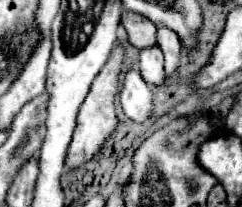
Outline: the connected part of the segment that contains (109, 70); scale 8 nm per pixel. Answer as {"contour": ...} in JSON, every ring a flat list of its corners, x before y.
{"contour":[[114,48,110,60,106,62,106,66,100,70,98,78,92,82,90,94,86,96,80,112,78,112,78,120,76,120,76,130,74,130,74,138,70,142,70,150,66,156,66,166,68,168,78,168,80,164,92,160,92,156,98,152,100,144,104,142,104,138,114,130,116,126,116,112,114,112,114,96,118,92,118,76,120,76,120,68,122,68,122,56,124,50,122,48]]}

